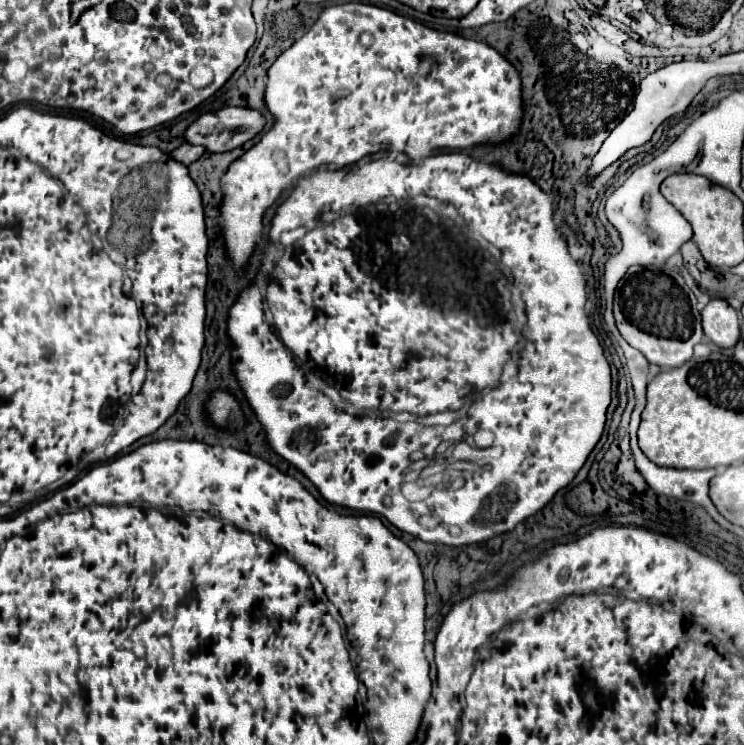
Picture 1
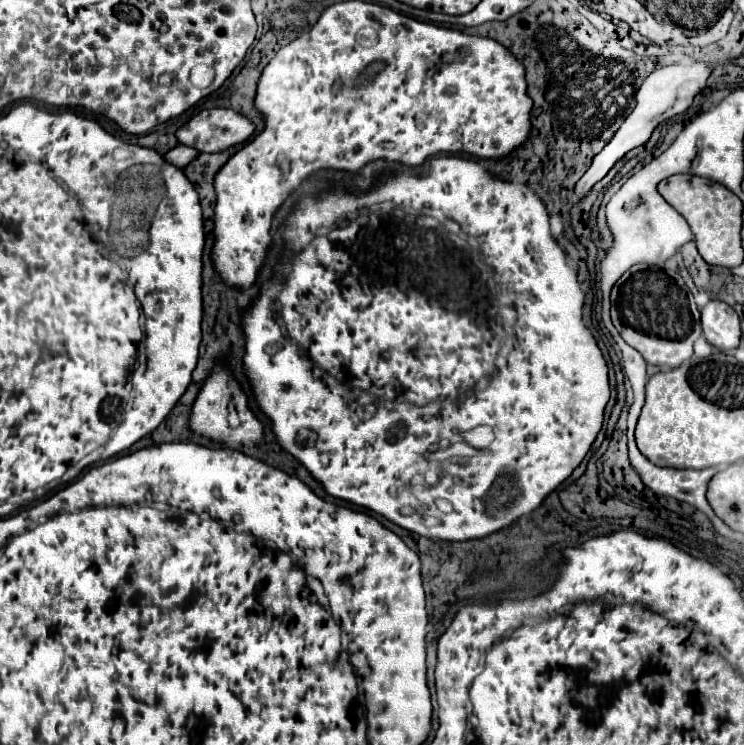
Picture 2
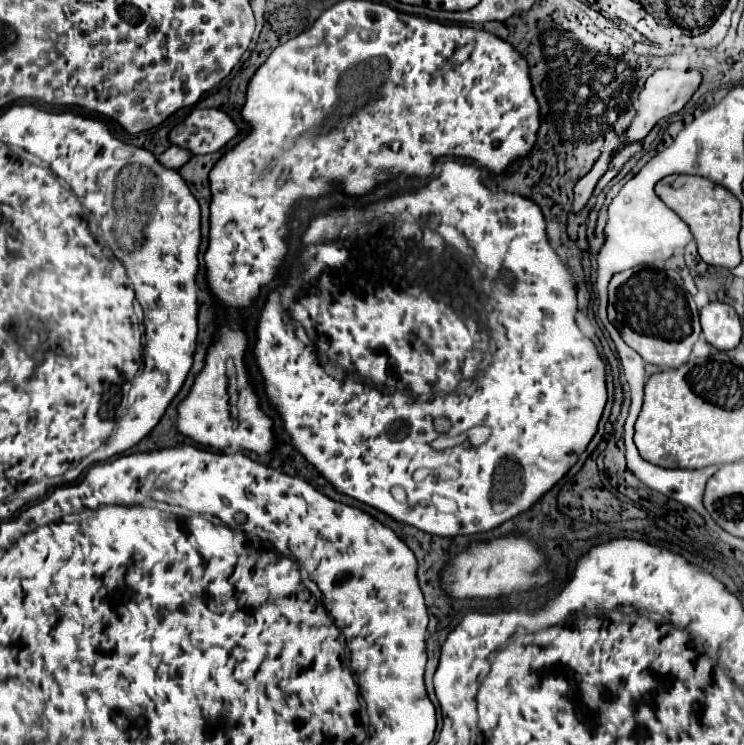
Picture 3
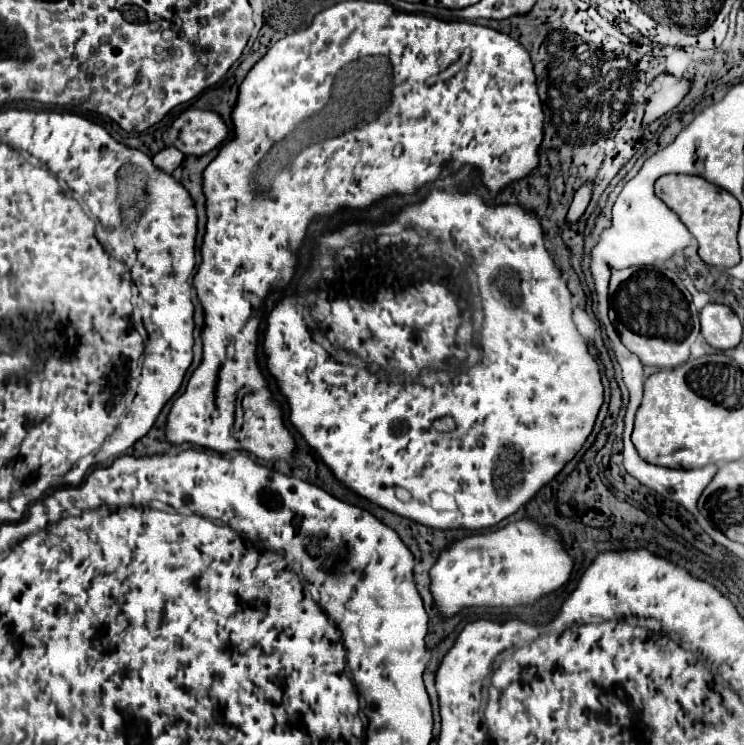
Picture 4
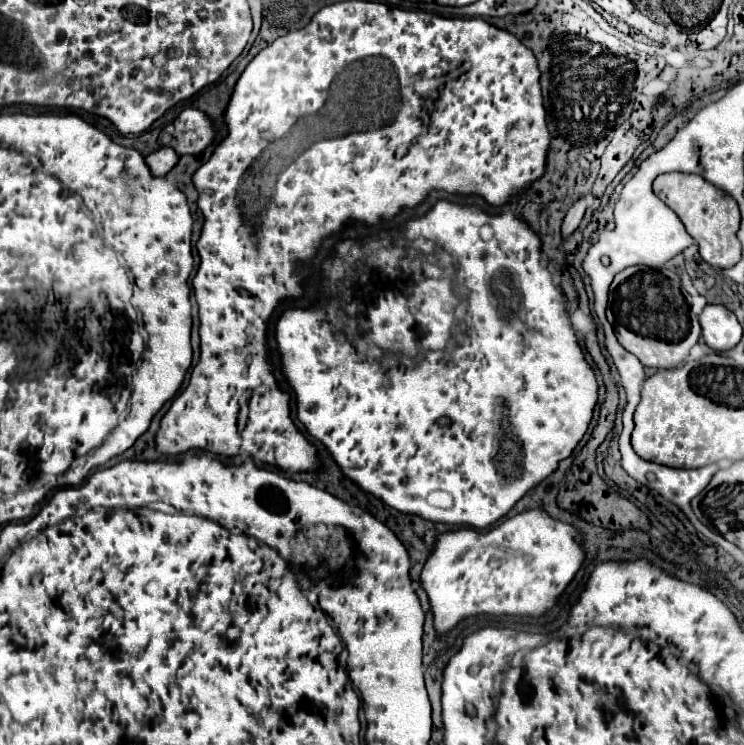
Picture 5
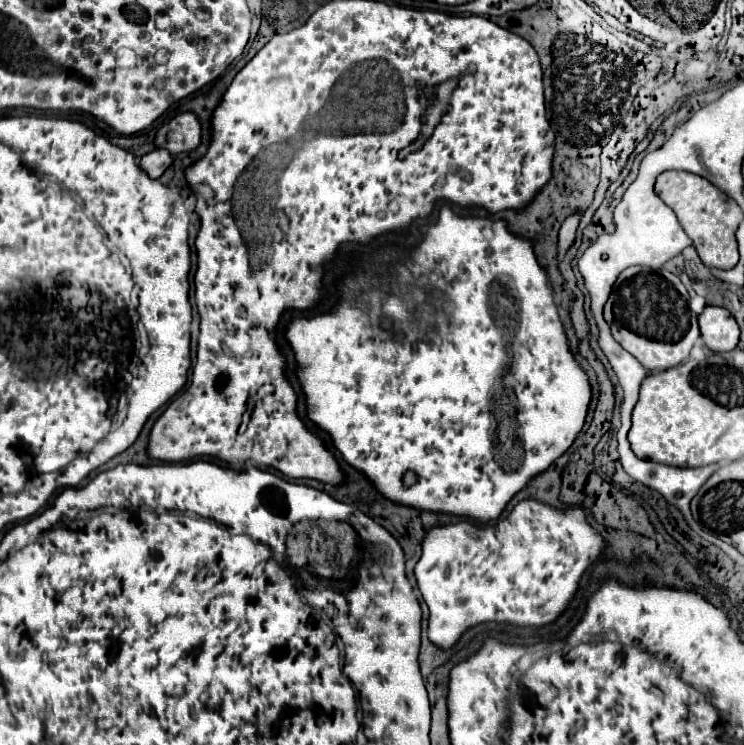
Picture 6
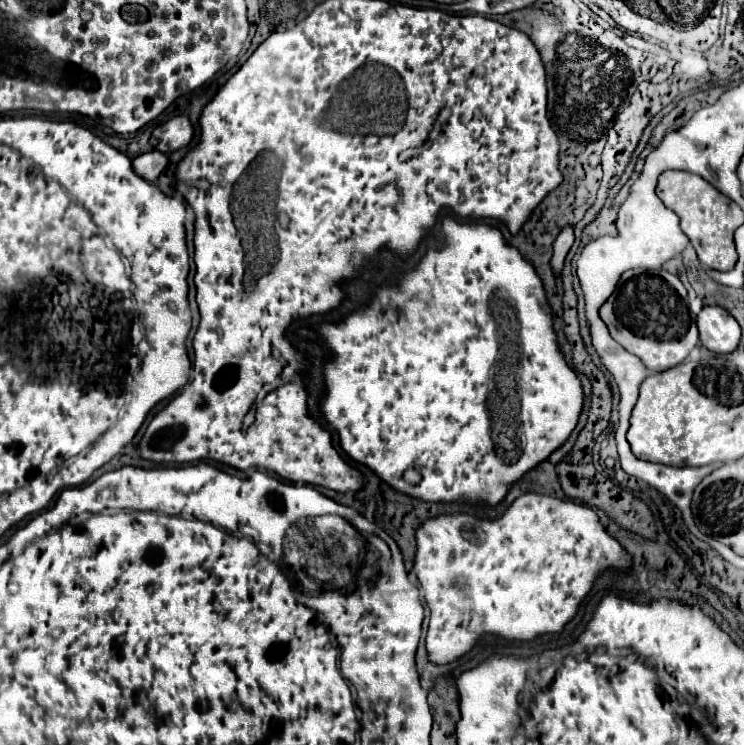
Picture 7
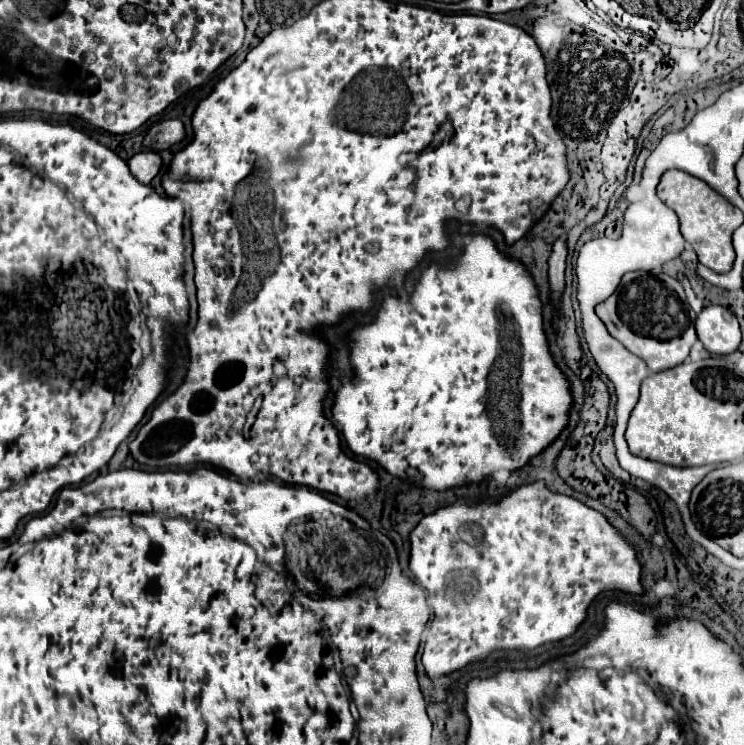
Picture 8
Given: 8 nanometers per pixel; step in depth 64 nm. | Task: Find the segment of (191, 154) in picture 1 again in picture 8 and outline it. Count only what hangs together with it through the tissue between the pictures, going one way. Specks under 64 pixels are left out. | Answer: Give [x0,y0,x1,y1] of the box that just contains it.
[128,152,162,184]

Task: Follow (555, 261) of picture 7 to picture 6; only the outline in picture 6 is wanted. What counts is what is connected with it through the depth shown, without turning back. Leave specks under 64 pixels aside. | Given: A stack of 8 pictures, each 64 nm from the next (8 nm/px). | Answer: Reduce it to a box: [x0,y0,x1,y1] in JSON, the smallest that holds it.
[558,212,582,250]

